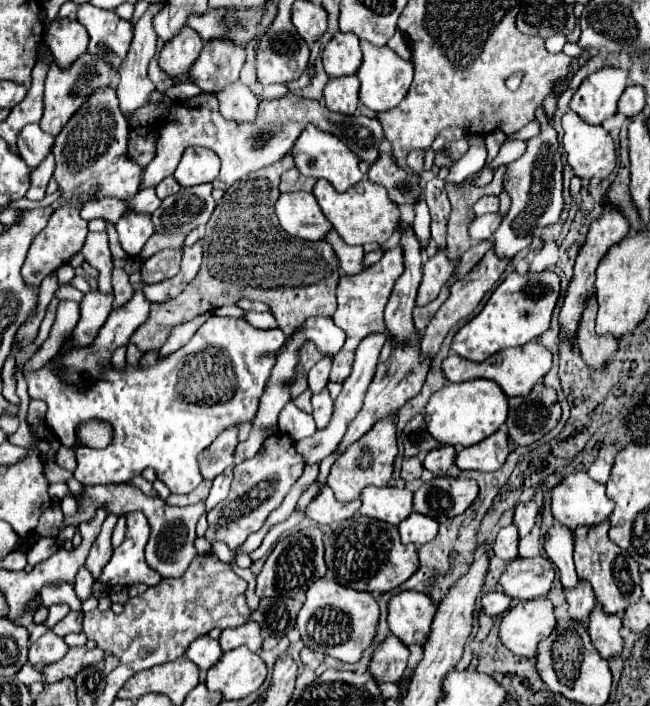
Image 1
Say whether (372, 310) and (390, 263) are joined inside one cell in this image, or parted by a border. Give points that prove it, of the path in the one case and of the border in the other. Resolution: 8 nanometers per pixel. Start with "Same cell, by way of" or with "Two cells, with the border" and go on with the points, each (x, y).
Same cell, by way of (388, 287)

